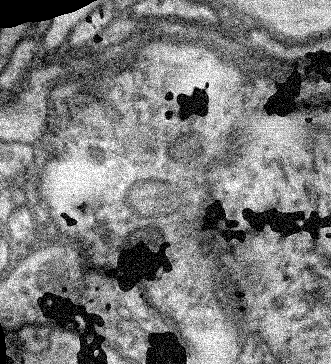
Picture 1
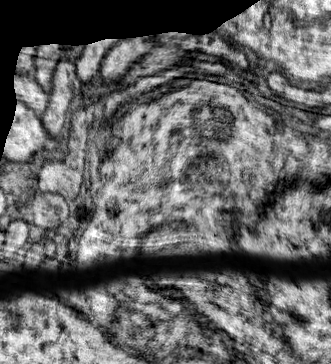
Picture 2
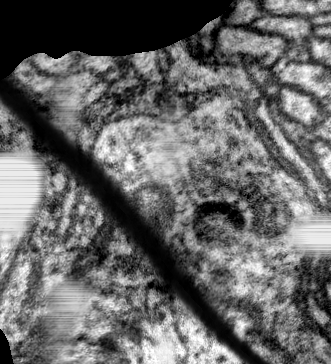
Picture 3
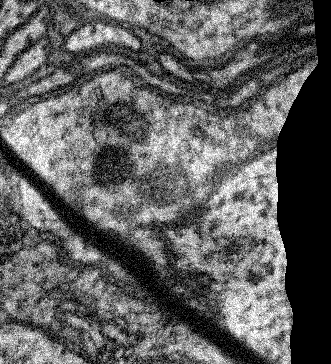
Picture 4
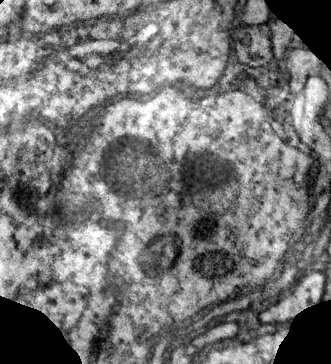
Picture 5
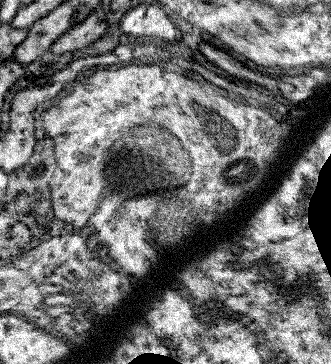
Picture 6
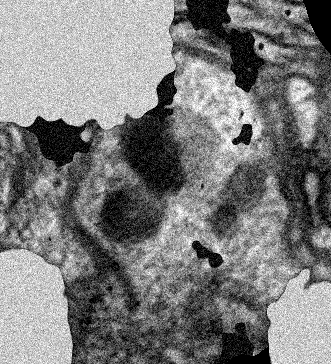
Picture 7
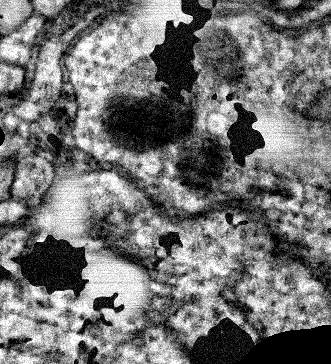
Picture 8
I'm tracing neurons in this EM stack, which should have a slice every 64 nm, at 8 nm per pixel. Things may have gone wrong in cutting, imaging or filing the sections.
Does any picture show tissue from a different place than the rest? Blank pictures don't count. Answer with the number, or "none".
none

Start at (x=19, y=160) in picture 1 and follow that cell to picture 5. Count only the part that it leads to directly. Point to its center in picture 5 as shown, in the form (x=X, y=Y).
(x=300, y=64)

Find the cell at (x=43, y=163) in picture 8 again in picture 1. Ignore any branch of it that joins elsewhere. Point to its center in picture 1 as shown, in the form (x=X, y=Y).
(x=20, y=225)

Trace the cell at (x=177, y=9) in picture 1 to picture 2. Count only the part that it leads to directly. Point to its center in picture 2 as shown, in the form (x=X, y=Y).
(x=210, y=43)

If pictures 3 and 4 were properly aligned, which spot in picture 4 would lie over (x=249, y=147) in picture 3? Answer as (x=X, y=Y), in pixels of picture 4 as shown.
(x=45, y=112)

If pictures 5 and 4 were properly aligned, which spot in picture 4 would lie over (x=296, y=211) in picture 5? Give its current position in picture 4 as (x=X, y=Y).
(x=36, y=114)

